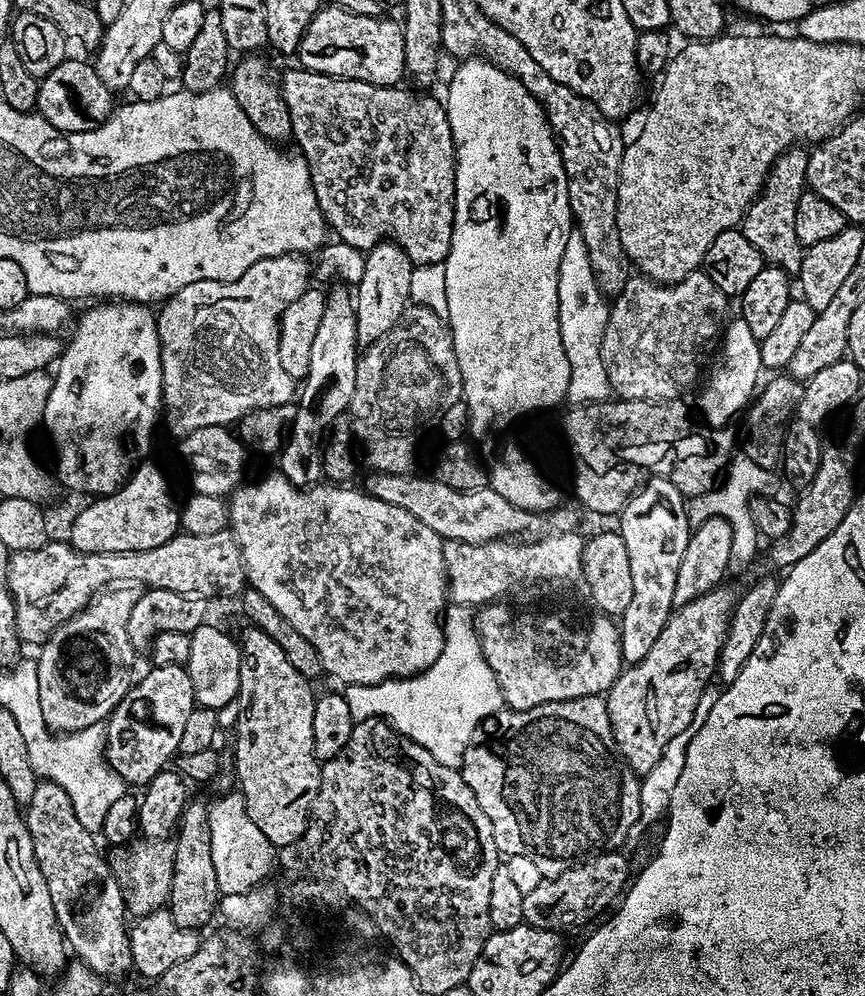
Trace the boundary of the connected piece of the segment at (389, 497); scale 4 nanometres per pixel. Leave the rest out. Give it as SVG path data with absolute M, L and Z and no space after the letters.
M373 473L364 485L365 491L380 501L390 505L401 506L408 513L413 514L420 522L429 526L430 530L438 533L443 540L470 542L482 544L480 532L480 508L486 508L486 502L496 498L498 493L491 489L479 488L476 491L458 491L446 486L433 477L420 478L413 473L402 475L386 475Z

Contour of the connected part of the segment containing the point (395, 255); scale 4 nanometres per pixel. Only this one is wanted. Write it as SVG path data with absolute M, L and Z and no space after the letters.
M391 240L378 243L365 257L364 275L354 292L357 340L362 348L380 340L401 320L410 302L410 278L415 268L402 247Z

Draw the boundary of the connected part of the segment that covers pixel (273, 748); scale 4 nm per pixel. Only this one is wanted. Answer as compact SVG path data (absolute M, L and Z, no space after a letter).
M253 626L246 627L244 632L244 640L242 636L242 651L240 653L240 670L246 674L246 680L252 683L252 701L248 704L248 713L239 721L238 733L240 737L236 740L236 780L238 791L246 802L246 810L250 814L250 818L254 818L254 826L258 826L258 830L262 830L262 834L266 834L266 838L277 849L286 847L287 844L294 843L298 838L302 838L302 834L308 828L308 816L312 812L314 806L314 798L320 789L320 769L321 761L317 760L314 754L314 706L318 699L317 693L312 693L313 685L302 674L298 674L298 670L294 670L286 653L282 650L279 643L270 638L270 635L263 633L261 629Z

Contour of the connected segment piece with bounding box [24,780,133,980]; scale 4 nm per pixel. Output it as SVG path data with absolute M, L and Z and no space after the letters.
M39 781L31 802L26 806L24 817L25 824L30 830L31 840L34 842L35 860L46 880L50 900L54 905L55 916L59 920L65 941L71 948L73 955L81 963L90 966L101 978L108 980L120 978L127 971L130 972L133 967L124 892L111 870L109 859L104 852L102 854L96 842L95 833L86 830L74 813L70 796L52 781Z

